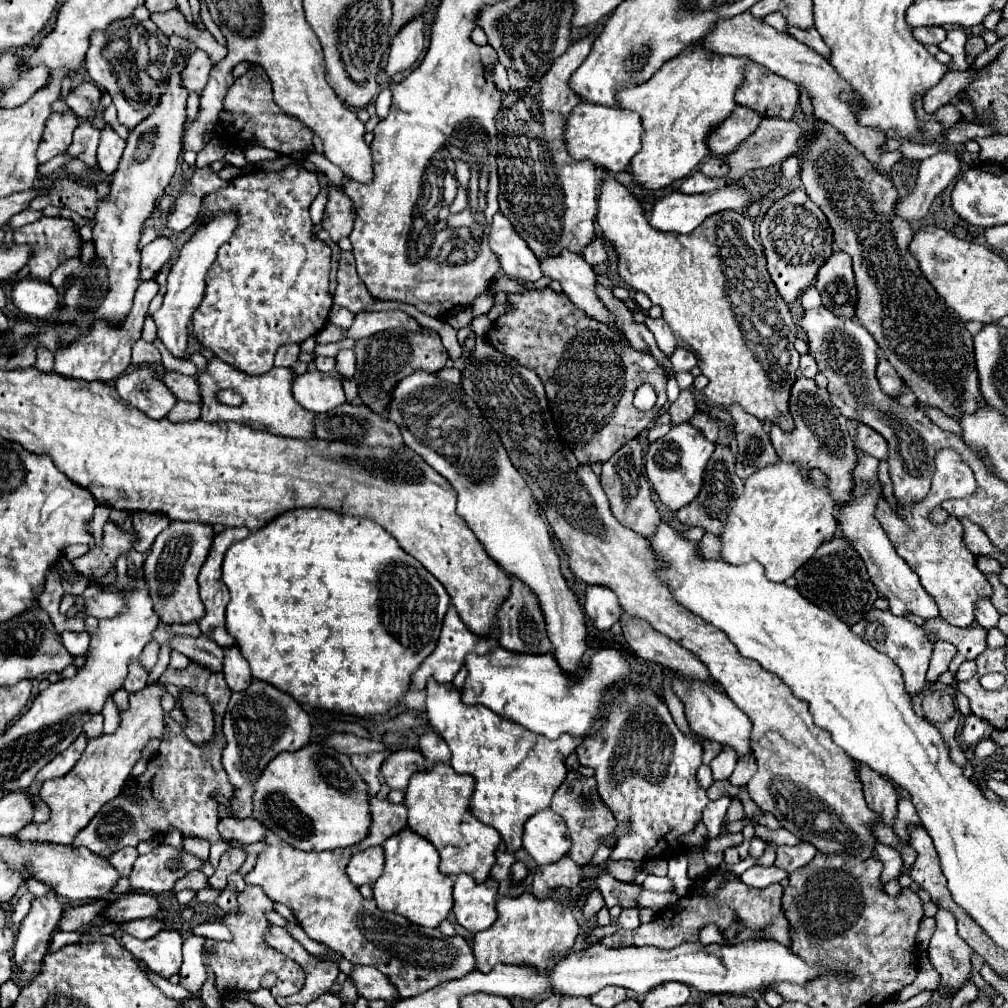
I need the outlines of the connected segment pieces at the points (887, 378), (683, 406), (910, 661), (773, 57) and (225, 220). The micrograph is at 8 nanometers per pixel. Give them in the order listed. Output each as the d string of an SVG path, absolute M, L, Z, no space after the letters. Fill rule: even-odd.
M881 358L879 360L879 366L877 366L877 378L879 378L879 384L883 388L883 392L887 392L889 396L897 398L901 394L901 388L903 388L903 380L897 376L897 372L893 370L893 366Z
M683 390L679 394L679 398L667 408L667 414L671 416L671 426L677 426L677 424L683 424L687 422L693 414L695 414L695 400L693 400L693 394L689 390Z
M871 610L865 614L865 618L859 624L851 626L851 630L869 646L873 646L877 652L889 656L901 668L909 694L917 694L925 686L925 674L929 668L935 642L929 640L927 634L917 624L909 622L907 618L895 616L889 610Z
M745 12L745 16L737 16L737 20L721 20L721 24L717 24L717 28L713 28L713 32L709 32L709 36L705 36L705 40L699 40L697 44L705 44L705 48L709 48L709 52L745 56L745 58L769 68L771 72L795 82L797 86L805 86L811 96L815 116L823 122L831 124L839 134L843 134L845 140L853 148L857 148L879 170L881 148L887 144L887 136L881 136L881 132L877 132L877 128L865 128L865 126L857 124L857 112L853 112L853 104L845 104L845 100L841 100L841 92L845 92L845 88L849 88L849 84L845 84L845 80L841 80L841 76L837 76L837 72L833 72L833 68L829 68L829 62L823 60L815 50L811 50L803 42L797 42L789 34L777 32L763 20L753 18L751 12Z
M219 214L217 220L213 218L209 224L203 224L195 230L191 240L181 248L179 258L175 260L169 276L167 276L167 292L163 306L153 314L153 320L157 324L157 336L165 344L165 348L175 358L185 358L187 354L187 340L189 340L189 320L197 306L201 304L203 292L205 292L205 274L209 270L209 264L213 264L219 246L231 238L233 230L237 226L237 216Z

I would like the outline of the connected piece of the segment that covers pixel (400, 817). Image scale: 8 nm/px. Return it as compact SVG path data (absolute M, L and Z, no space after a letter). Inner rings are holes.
M373 798L371 800L371 812L373 812L373 824L369 830L369 836L359 842L359 848L369 848L375 844L383 844L389 836L401 832L407 828L407 806L405 804L393 804L387 798Z

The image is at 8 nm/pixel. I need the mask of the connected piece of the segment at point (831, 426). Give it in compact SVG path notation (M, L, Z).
M799 376L793 384L789 410L795 420L793 432L787 434L775 424L769 426L769 436L779 460L797 464L805 474L813 468L819 468L827 476L827 490L833 496L835 506L841 508L841 504L849 500L849 492L853 492L853 468L857 464L857 452L853 446L855 442L849 434L847 418L835 408L829 392L817 388L815 380L809 380L805 376Z

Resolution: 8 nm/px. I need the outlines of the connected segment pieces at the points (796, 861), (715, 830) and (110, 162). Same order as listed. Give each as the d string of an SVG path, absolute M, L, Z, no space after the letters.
M801 842L797 846L781 846L781 848L777 848L775 866L791 874L797 868L805 866L807 862L811 862L811 858L815 854L817 854L817 850L813 848L813 844L807 844L807 842Z
M715 800L715 802L709 802L703 810L703 824L707 826L707 832L709 832L709 838L715 838L721 834L721 822L723 822L723 806L719 806L719 802L725 802L725 800Z
M105 126L105 130L101 132L101 142L99 142L99 150L97 150L99 170L103 174L111 176L117 170L123 150L125 150L125 140L121 136L117 136L117 132L111 126Z

